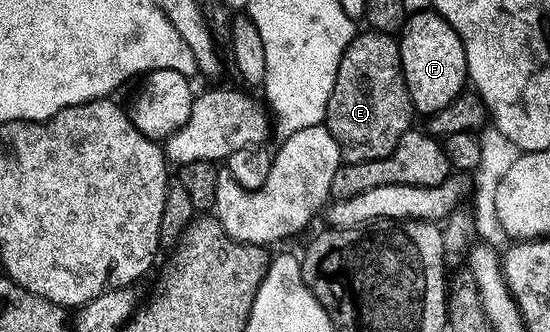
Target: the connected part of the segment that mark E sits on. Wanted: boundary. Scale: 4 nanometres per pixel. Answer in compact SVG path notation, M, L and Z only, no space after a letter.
M359 32L343 51L327 102L324 126L339 146L343 164L362 164L389 156L413 123L414 108L401 69L399 42L387 32Z

